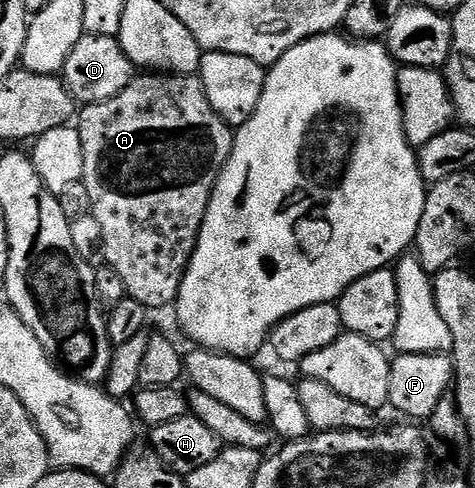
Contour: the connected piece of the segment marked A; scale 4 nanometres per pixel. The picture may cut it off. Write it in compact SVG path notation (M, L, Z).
M165 73L139 74L116 97L103 103L85 104L77 112L76 126L84 145L81 186L86 187L102 234L105 266L116 269L127 296L140 301L140 305L147 309L173 308L196 249L210 194L234 148L235 132L208 105L204 85L197 75Z

